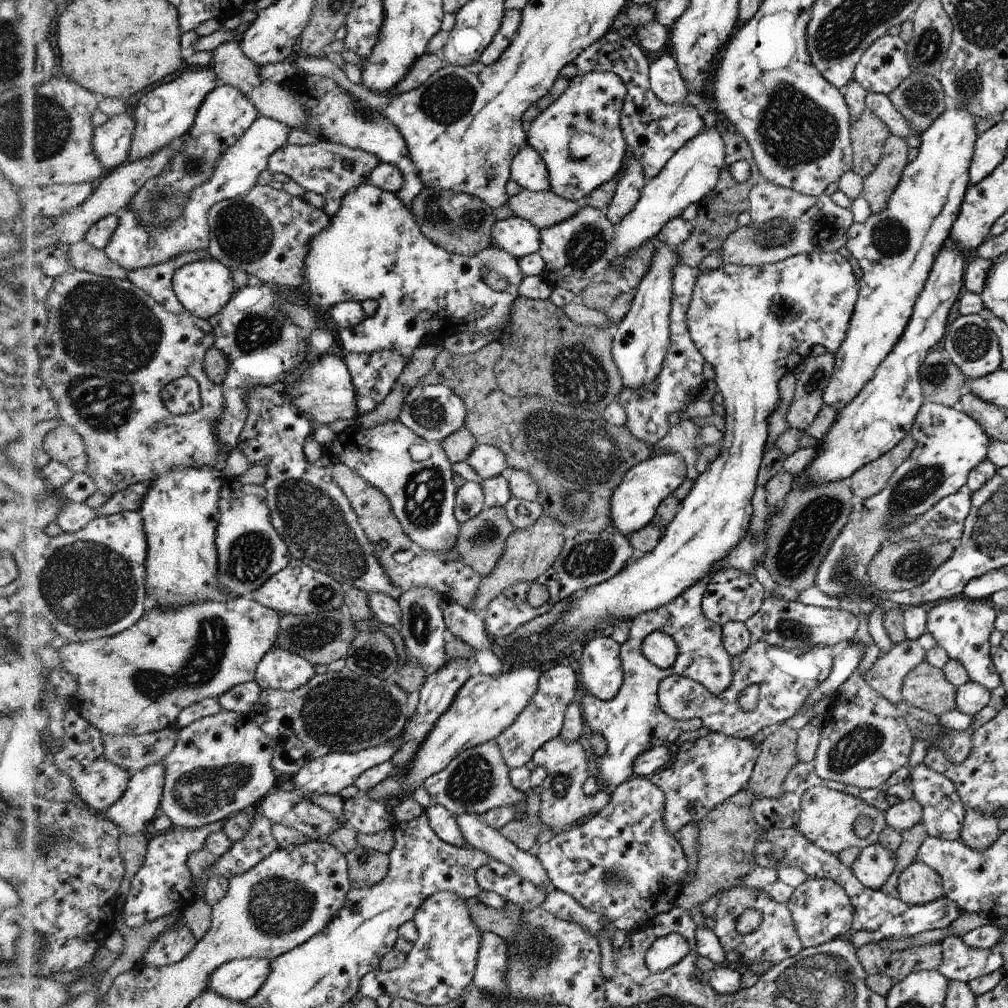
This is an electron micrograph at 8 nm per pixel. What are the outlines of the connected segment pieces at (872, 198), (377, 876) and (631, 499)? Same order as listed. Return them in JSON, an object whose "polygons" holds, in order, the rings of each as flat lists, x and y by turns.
{"polygons":[[[890,135,884,143,884,152,878,166,866,178,860,196,868,201,871,212,876,214,887,207,902,178,902,170,907,168,908,146,903,137]],[[358,845,346,854,350,881,357,889,374,887,390,870,390,856]],[[658,452,650,460,637,464,624,476,622,482,615,488,611,500,611,528,625,537,640,531,655,518,659,504,684,482,686,466,679,454]]]}

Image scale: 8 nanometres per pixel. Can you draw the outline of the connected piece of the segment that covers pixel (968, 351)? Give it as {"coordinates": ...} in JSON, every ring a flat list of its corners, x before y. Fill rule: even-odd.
{"coordinates":[[958,315,950,327,948,327,947,335,944,338,945,354,954,361,954,364,960,369,960,372,968,378,976,378,984,375,990,375,991,372,998,371,1002,368,1002,349,999,347,999,337,995,333,995,329,987,323,987,320,980,315]]}

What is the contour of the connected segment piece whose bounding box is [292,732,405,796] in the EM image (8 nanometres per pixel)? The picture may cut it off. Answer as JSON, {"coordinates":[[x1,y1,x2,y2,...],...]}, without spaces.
{"coordinates":[[402,732,395,739,375,747,362,749,354,753,328,753,319,759,312,759,298,774,292,776,295,790,300,790,304,796,308,796,310,793,316,793,317,795,337,795,343,788,354,785,355,780,363,772,378,766,380,763,392,760,397,752,400,752,400,748,404,744]]}

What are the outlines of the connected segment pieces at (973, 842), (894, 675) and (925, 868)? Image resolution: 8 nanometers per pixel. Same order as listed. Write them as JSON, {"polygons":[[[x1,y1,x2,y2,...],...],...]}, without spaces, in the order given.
{"polygons":[[[965,811,960,840,977,851,991,847,1001,835,997,820,996,816,988,813]],[[904,639,886,654,881,654,865,674,865,680,893,705,903,700,901,688,904,677,925,660,926,651,916,640]],[[924,861,909,864,897,880,898,897,907,905,923,905,944,896,943,877]]]}

